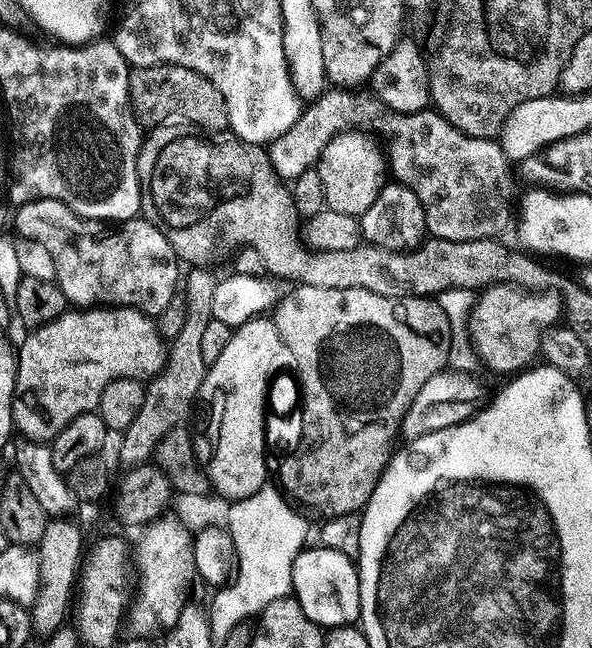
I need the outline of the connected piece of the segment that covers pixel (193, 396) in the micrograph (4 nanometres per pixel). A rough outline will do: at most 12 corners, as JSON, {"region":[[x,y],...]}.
{"region":[[217,274],[183,277],[186,326],[147,381],[142,410],[119,437],[125,466],[156,447],[197,407]]}

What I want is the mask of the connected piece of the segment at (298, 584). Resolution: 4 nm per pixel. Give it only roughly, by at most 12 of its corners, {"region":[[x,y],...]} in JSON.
{"region":[[308,546],[292,592],[325,630],[359,621],[353,557]]}

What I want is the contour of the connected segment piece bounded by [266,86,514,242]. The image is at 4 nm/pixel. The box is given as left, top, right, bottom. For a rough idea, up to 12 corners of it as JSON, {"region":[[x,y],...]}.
{"region":[[333,87],[267,145],[293,182],[344,132],[375,134],[418,194],[427,235],[495,240],[514,224],[495,139],[435,110]]}

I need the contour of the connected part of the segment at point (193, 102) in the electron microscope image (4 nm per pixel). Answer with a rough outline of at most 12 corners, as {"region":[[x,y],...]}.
{"region":[[186,66],[132,68],[141,125],[228,128],[214,82]]}

